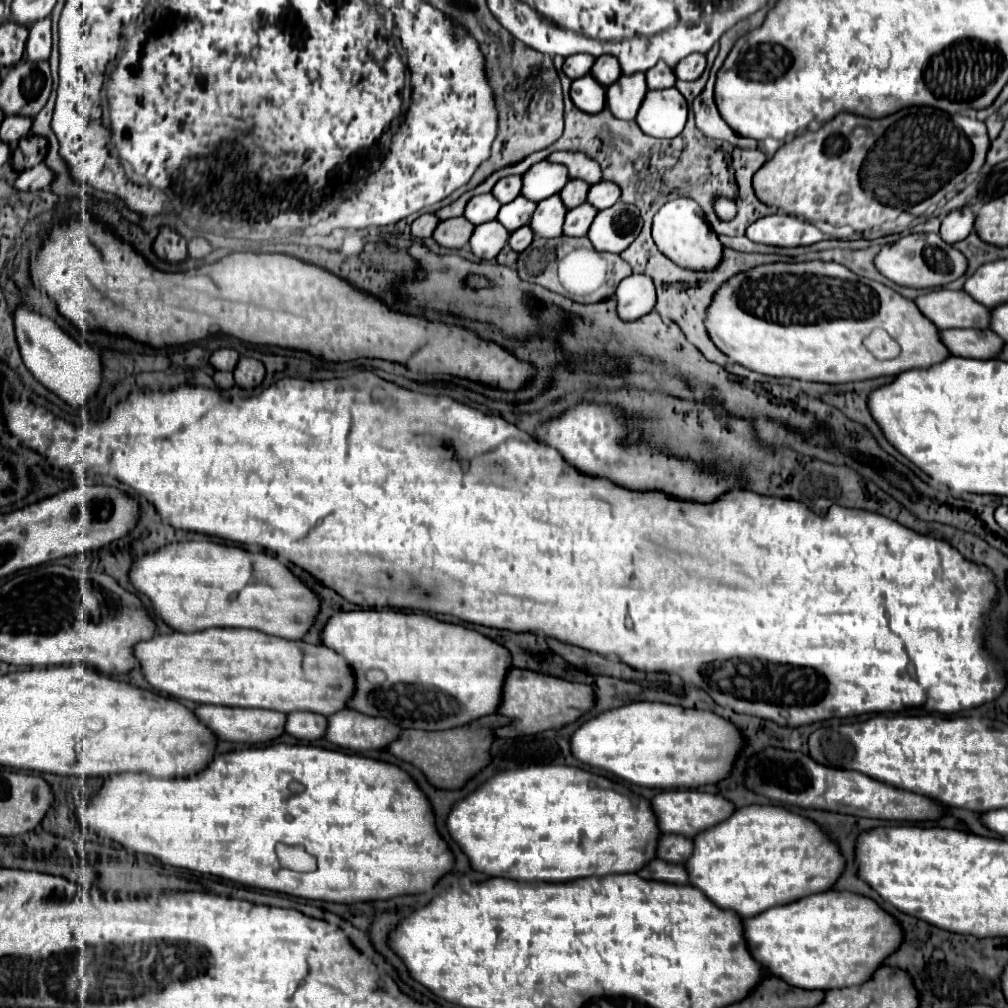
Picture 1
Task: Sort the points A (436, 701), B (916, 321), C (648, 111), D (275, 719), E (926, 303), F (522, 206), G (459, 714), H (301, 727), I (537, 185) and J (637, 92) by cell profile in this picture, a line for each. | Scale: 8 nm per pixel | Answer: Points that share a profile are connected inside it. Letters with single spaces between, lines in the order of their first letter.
A G
B
C
D
E
F
H
I
J

